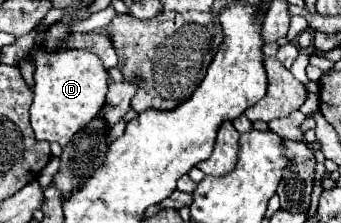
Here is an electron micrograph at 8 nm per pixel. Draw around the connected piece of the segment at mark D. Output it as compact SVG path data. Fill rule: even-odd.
M40 27L35 37L33 47L34 63L34 103L30 107L30 125L34 129L34 135L38 141L56 141L62 147L68 145L68 141L84 129L94 115L102 109L106 101L106 91L108 91L108 73L102 65L102 61L90 53L90 51L80 51L80 49L70 49L70 51L58 51L58 53L44 53L41 47L42 35L46 27Z

